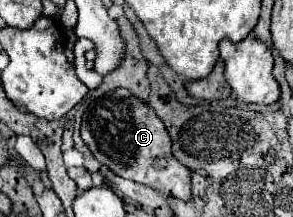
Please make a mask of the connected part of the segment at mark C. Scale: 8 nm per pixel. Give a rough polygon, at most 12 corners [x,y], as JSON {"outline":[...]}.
{"outline":[[117,88],[81,138],[117,176],[191,200],[163,122]]}

